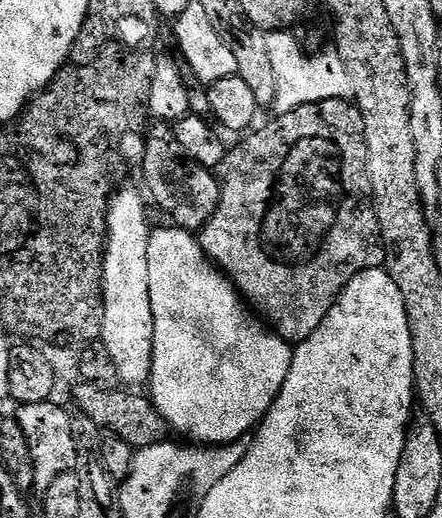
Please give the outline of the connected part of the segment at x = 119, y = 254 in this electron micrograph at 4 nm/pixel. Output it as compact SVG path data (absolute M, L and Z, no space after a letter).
M123 186L111 197L111 207L107 210L107 242L103 250L103 334L101 343L105 346L105 350L109 350L109 358L113 358L114 364L117 365L120 385L131 390L142 389L139 387L142 384L144 387L150 381L151 367L153 366L153 306L149 302L149 238L152 229L147 228L147 208L143 205L144 193L140 192L135 188L124 188Z

